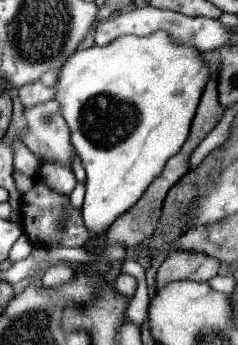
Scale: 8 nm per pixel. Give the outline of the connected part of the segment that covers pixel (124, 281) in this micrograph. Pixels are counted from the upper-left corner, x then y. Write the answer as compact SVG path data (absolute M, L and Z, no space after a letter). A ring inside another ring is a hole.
M120 272L114 280L114 288L121 294L126 296L133 296L137 289L137 280L130 276L130 274L124 274Z

